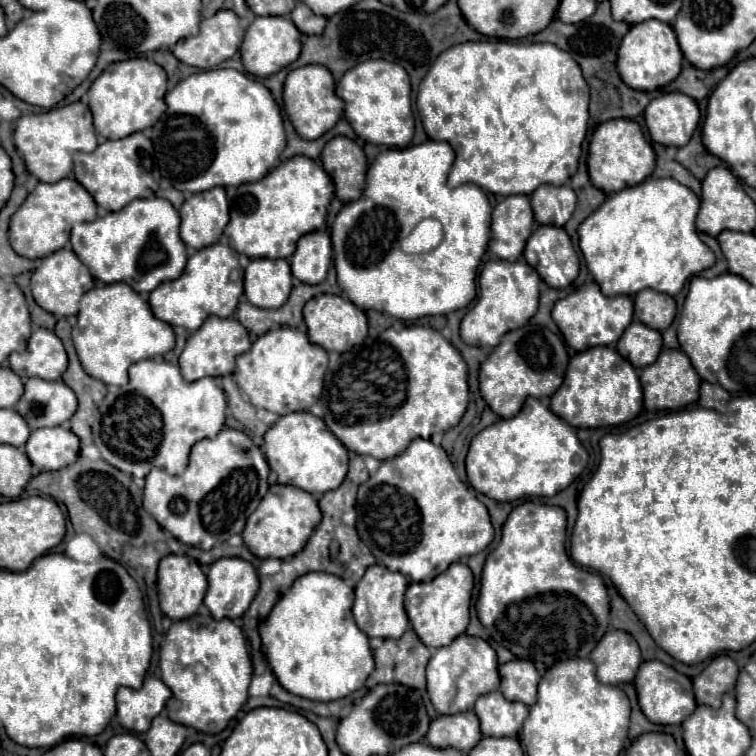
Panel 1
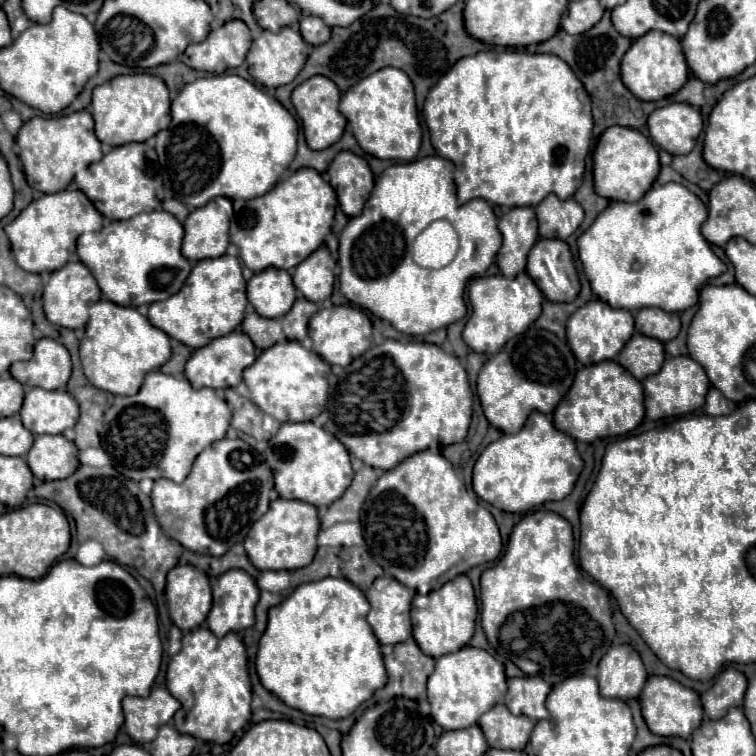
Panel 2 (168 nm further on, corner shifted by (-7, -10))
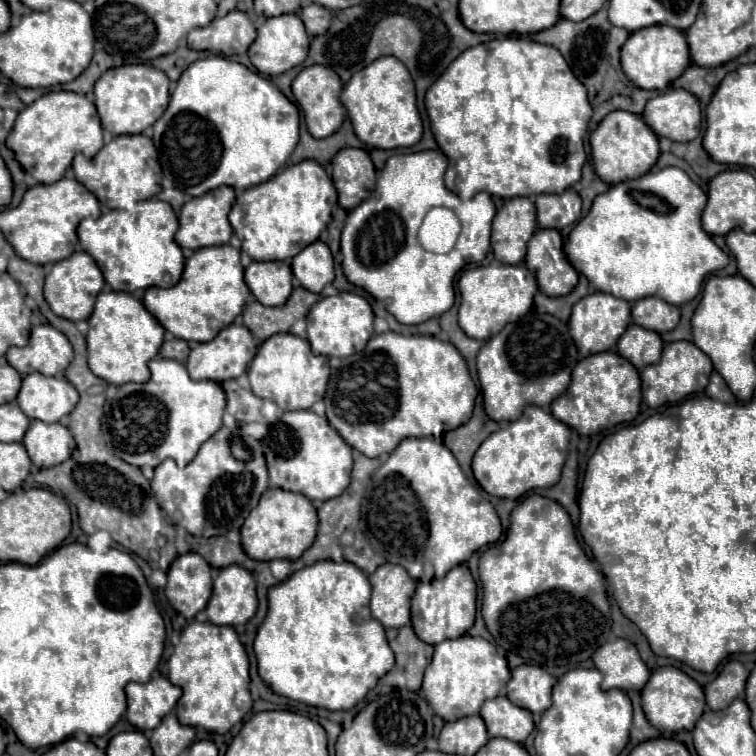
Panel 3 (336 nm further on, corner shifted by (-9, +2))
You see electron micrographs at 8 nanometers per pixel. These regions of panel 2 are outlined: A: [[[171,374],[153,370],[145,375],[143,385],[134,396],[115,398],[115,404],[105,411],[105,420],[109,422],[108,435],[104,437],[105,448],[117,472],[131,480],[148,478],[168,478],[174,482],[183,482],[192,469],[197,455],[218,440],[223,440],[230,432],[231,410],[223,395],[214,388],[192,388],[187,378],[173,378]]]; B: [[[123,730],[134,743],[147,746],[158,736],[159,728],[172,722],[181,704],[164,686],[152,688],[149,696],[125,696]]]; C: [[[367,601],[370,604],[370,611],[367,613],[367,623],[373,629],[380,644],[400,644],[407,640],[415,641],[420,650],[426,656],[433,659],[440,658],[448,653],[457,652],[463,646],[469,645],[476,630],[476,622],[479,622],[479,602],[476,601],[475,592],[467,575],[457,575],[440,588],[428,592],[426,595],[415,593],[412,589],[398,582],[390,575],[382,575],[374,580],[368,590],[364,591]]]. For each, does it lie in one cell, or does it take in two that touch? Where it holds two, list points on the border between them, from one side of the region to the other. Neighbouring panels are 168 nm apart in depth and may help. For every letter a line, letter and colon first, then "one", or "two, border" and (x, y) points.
A: one
B: one
C: two, border (415, 593), (409, 610), (411, 639)

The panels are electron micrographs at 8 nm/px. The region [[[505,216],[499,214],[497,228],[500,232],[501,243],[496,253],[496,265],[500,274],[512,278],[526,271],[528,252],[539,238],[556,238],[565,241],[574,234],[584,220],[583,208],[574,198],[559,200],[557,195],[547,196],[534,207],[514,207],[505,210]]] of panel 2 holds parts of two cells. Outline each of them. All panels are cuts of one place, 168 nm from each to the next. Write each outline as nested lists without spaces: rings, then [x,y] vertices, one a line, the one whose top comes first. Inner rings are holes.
[[[557,195],[534,206],[539,238],[556,238],[565,241],[574,234],[584,220],[583,208],[574,198],[559,200]]]
[[[514,207],[505,210],[505,213],[507,213],[505,216],[499,214],[497,228],[500,232],[501,243],[495,262],[502,276],[512,278],[526,271],[528,252],[539,239],[538,223],[536,223],[534,207]]]

